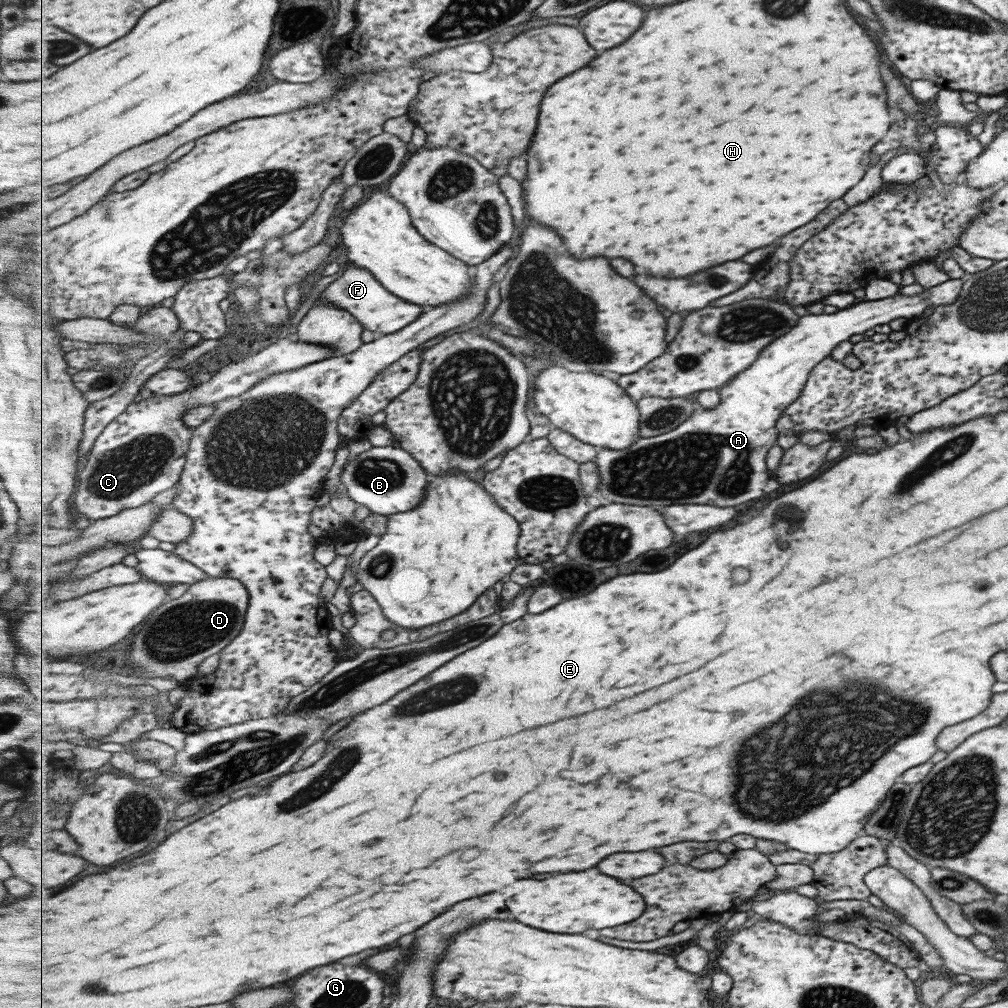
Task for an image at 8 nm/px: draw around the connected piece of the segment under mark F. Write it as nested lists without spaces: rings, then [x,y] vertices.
[[[353,264],[349,270],[342,270],[342,275],[329,283],[317,299],[351,312],[355,318],[359,318],[359,322],[366,330],[378,332],[384,336],[399,333],[403,328],[416,322],[419,315],[425,310],[423,306],[411,304],[411,302],[395,296],[375,278],[370,270],[359,268]]]

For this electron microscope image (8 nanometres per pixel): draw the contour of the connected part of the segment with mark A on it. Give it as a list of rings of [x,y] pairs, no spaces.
[[[947,279],[944,282],[923,289],[923,292],[913,295],[893,295],[881,300],[863,301],[858,300],[853,306],[837,309],[830,314],[807,314],[799,318],[799,325],[791,330],[790,334],[777,338],[771,342],[759,355],[758,360],[747,368],[745,372],[738,374],[731,382],[727,382],[719,389],[721,404],[717,408],[697,408],[693,416],[686,420],[675,430],[649,438],[639,438],[633,446],[627,450],[602,449],[597,458],[601,474],[599,493],[611,503],[638,504],[639,506],[673,506],[673,504],[715,504],[715,506],[739,506],[743,502],[751,502],[761,498],[763,494],[779,490],[775,485],[773,475],[768,469],[767,458],[773,445],[778,442],[781,434],[777,429],[777,422],[782,418],[783,412],[798,400],[801,388],[809,371],[817,362],[829,357],[831,350],[839,344],[851,338],[862,335],[869,329],[882,324],[887,324],[895,318],[918,317],[927,306],[945,306],[951,304],[957,294],[961,292],[962,279]]]

